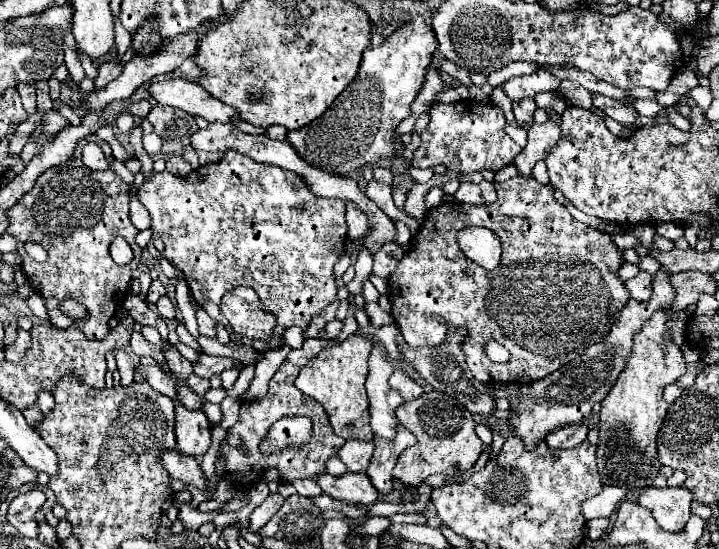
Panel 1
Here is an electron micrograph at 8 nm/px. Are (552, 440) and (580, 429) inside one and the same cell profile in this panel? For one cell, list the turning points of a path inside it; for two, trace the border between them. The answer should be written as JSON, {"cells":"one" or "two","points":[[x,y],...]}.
{"cells":"one","points":[[562,434]]}

